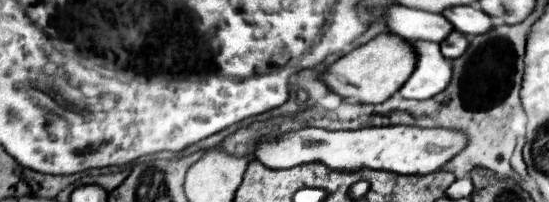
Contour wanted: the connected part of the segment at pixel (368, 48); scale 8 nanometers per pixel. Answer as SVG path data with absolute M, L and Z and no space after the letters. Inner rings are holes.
M382 33L368 41L366 45L350 51L328 67L322 81L330 91L342 99L356 99L358 103L382 103L392 97L412 75L416 67L416 53L408 41L398 39L396 35Z

